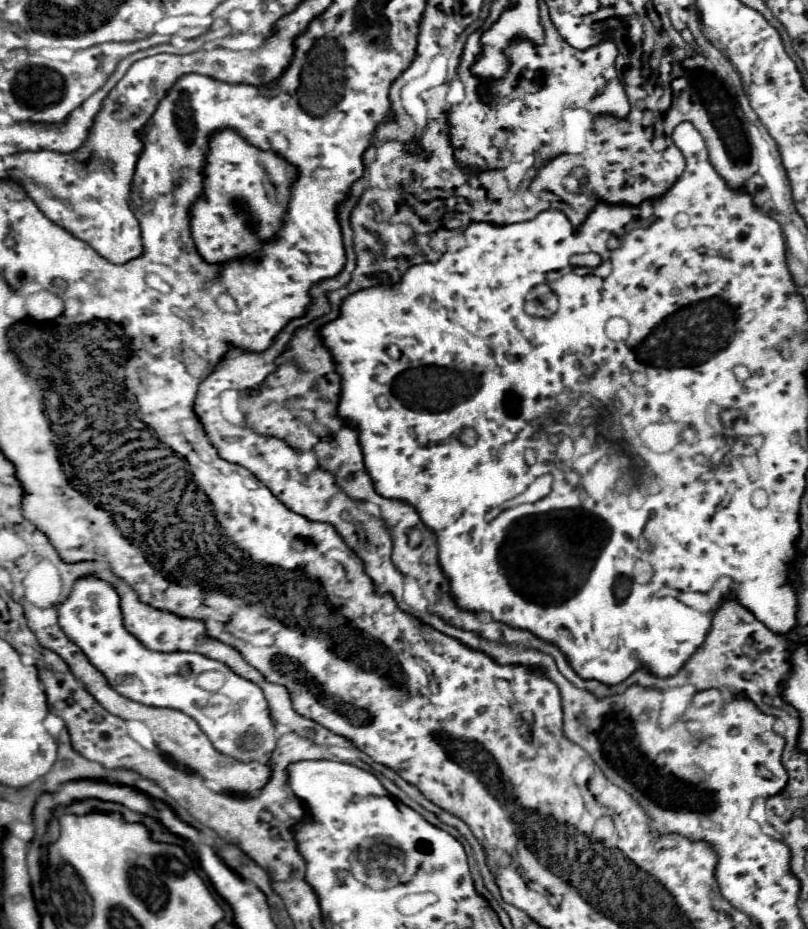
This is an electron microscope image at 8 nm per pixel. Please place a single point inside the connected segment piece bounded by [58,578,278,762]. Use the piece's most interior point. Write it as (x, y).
(236, 719)

